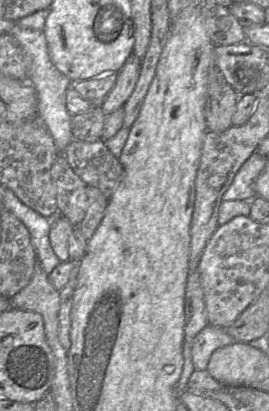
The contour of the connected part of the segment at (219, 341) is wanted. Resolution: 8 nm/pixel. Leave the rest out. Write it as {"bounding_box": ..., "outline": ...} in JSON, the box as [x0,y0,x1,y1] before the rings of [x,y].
{"bounding_box":[191,325,234,370],"outline":[[[207,325],[194,338],[191,346],[192,364],[195,370],[205,370],[211,354],[218,348],[234,343],[222,327]]]}

